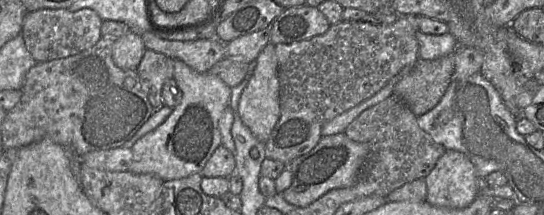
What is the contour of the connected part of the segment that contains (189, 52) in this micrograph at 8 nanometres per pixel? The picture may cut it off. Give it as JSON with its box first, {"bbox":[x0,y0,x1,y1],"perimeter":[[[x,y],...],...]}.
{"bbox":[141,33,225,72],"perimeter":[[[141,33],[146,49],[179,59],[197,72],[207,72],[225,57],[225,44],[218,39],[172,41],[155,33]]]}

